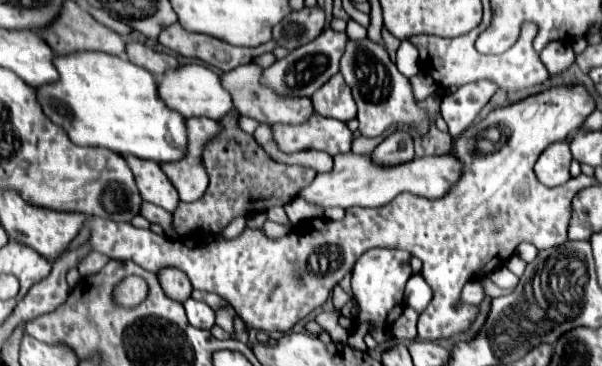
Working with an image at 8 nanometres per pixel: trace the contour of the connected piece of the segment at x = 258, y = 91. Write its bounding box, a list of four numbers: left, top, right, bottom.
[221,62,315,124]

